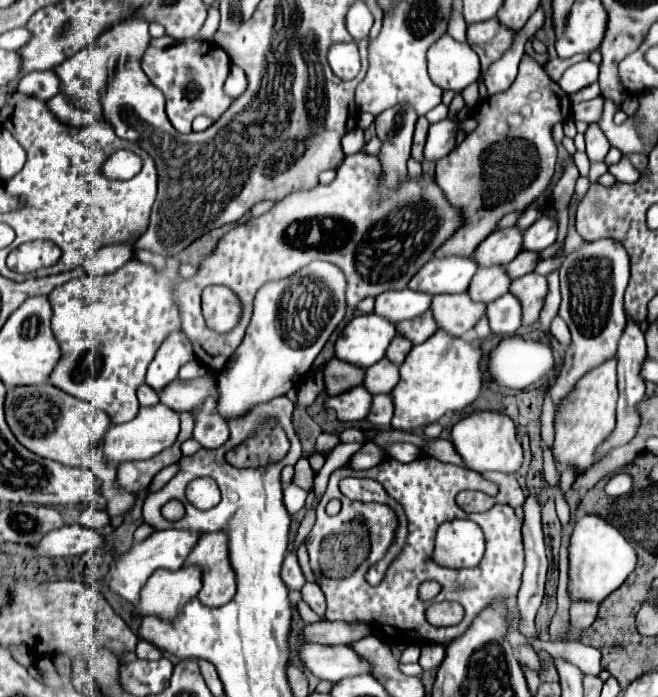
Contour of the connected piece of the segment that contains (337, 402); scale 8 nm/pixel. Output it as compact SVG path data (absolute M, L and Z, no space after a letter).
M355 386L349 392L327 398L325 408L335 410L337 420L341 420L341 422L357 422L367 416L371 398L373 396L363 386Z

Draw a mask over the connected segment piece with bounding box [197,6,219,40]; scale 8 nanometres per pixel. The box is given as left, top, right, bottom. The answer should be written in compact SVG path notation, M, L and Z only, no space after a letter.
M209 6L205 26L201 28L201 36L197 40L213 40L213 34L217 32L217 26L219 26L219 10L217 10L217 6Z

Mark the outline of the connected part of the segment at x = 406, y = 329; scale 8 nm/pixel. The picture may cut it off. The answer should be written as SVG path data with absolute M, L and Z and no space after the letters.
M423 312L421 316L413 318L413 320L405 320L397 324L397 334L409 338L413 344L421 344L425 342L429 336L433 336L437 332L437 324L431 316L431 312Z

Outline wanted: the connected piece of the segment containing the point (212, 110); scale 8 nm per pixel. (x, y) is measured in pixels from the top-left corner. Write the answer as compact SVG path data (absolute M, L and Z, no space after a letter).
M177 42L167 48L155 48L149 46L141 58L141 68L151 80L153 86L157 86L167 100L167 116L171 124L181 132L191 132L191 122L199 114L207 114L211 118L219 118L231 102L227 102L227 96L223 92L223 84L229 76L229 56L223 48L219 48L215 42Z

